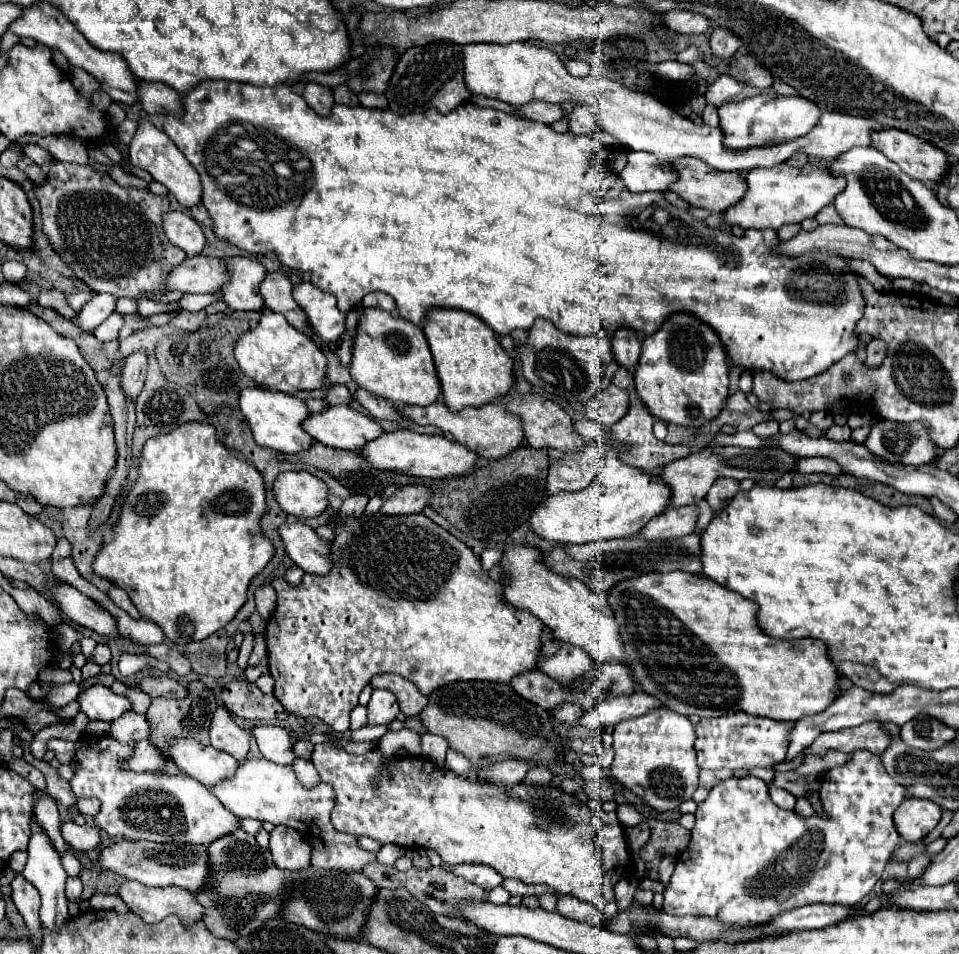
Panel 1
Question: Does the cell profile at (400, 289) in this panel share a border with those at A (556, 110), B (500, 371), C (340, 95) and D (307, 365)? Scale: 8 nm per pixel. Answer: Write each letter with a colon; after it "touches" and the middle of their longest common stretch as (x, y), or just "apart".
A: touches (536, 121)
B: touches (463, 311)
C: touches (347, 105)
D: apart

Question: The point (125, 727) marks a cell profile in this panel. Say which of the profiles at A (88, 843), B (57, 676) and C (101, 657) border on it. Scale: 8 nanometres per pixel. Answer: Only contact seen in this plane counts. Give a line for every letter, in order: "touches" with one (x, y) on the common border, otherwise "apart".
A: apart
B: apart
C: apart

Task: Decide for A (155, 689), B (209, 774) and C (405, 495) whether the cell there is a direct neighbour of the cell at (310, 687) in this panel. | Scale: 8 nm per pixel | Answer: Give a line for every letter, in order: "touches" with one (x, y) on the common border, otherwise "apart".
A: apart
B: apart
C: touches (398, 515)

